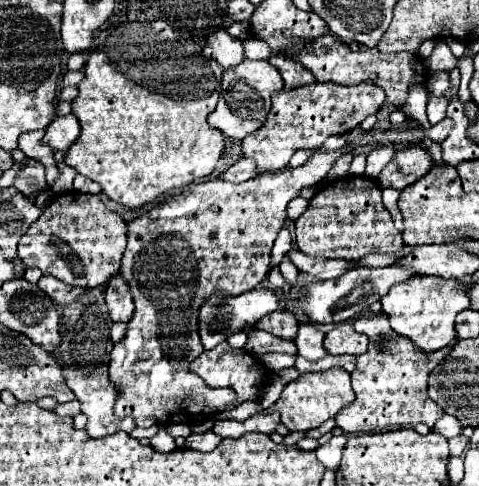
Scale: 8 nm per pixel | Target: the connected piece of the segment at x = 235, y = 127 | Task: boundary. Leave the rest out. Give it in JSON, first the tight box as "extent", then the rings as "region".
{"extent":[208,59,284,141],"region":[[[244,59],[240,65],[224,69],[220,99],[218,99],[216,109],[208,115],[208,123],[220,129],[230,139],[240,141],[242,137],[258,129],[262,121],[266,121],[268,111],[270,111],[270,95],[280,91],[282,87],[284,87],[282,77],[268,59],[262,59],[262,61]]]}

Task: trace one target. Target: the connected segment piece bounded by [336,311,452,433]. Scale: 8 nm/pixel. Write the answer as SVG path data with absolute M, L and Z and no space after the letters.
M362 313L356 319L354 329L358 333L368 335L370 345L368 353L356 357L358 365L352 371L352 389L356 393L356 399L336 415L336 425L344 433L378 433L414 428L416 423L426 423L428 427L434 427L434 423L444 415L444 411L434 401L430 401L426 393L428 375L450 353L452 347L448 345L434 353L418 349L412 345L410 339L394 333L384 313Z

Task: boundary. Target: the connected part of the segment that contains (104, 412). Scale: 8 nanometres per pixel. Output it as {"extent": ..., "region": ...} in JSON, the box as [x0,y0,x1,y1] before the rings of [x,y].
{"extent":[62,367,136,439],"region":[[[98,367],[86,373],[66,369],[62,371],[62,375],[68,387],[74,391],[78,401],[82,403],[82,413],[88,417],[86,433],[90,437],[98,439],[114,431],[130,433],[132,429],[136,429],[136,423],[132,417],[120,419],[112,413],[114,385],[110,385],[106,367]]]}

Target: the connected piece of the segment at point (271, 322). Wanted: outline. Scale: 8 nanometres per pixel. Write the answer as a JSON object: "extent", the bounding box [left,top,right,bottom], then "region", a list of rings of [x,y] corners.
{"extent":[258,309,298,339],"region":[[[282,309],[282,311],[274,311],[266,317],[262,317],[262,321],[258,321],[258,327],[276,335],[276,337],[294,339],[298,333],[298,319],[294,317],[292,311]]]}

